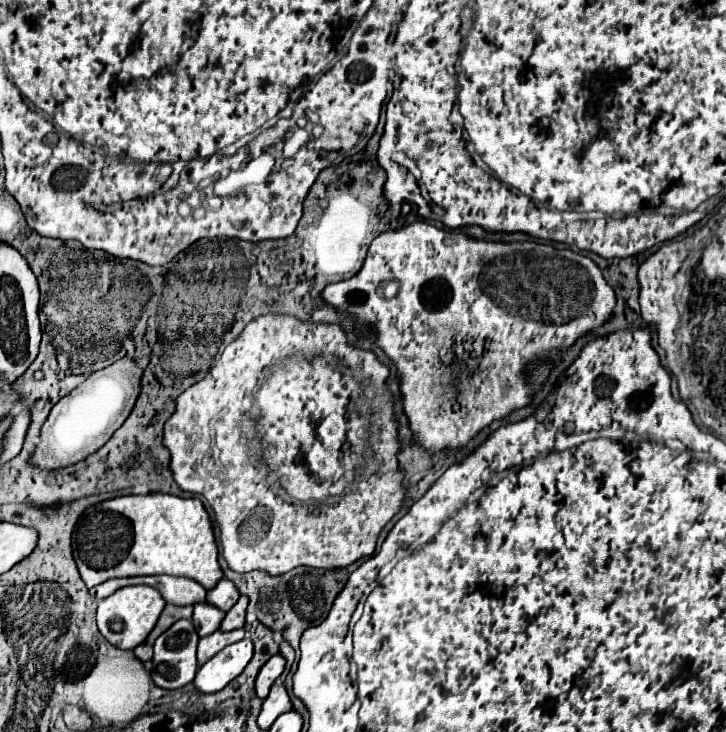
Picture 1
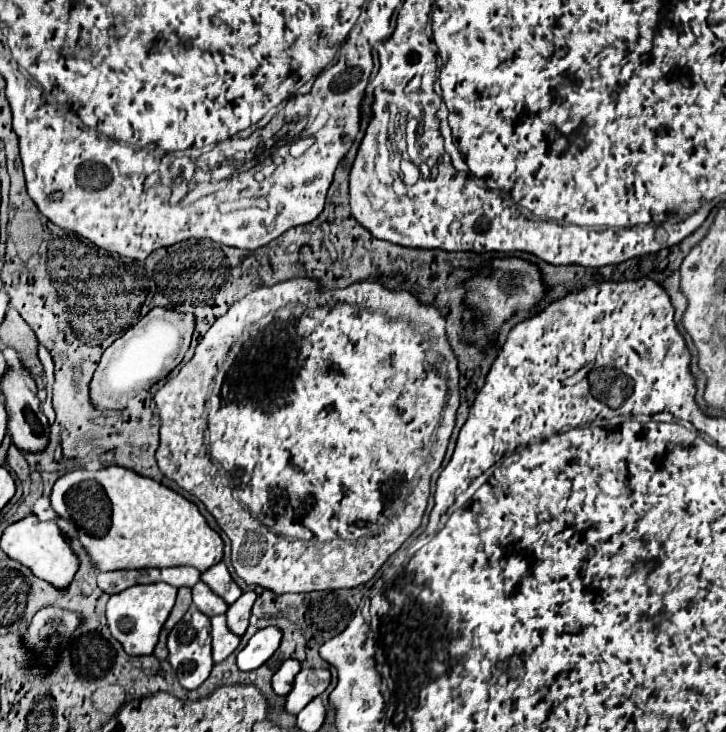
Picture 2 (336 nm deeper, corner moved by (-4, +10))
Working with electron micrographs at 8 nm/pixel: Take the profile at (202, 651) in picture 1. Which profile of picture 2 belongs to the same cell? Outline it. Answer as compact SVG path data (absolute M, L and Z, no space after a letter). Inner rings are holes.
M214 616L212 618L212 652L214 662L224 662L240 644L240 636L232 634L226 626L226 616Z

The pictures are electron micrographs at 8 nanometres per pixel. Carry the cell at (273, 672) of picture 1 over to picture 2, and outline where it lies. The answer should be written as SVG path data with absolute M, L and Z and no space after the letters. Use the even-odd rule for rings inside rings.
M286 660L280 668L278 668L278 672L274 674L274 678L272 678L272 686L274 686L274 692L278 694L278 696L286 696L290 690L292 690L292 684L294 684L294 678L296 678L296 674L300 672L300 662L298 660Z

